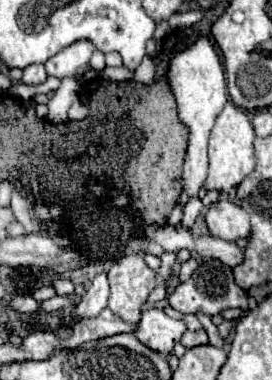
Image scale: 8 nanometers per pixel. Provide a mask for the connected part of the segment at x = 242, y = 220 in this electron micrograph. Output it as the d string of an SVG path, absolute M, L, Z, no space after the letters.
M227 200L209 206L205 220L207 220L209 232L223 240L249 238L251 234L249 214L239 204L233 204Z

